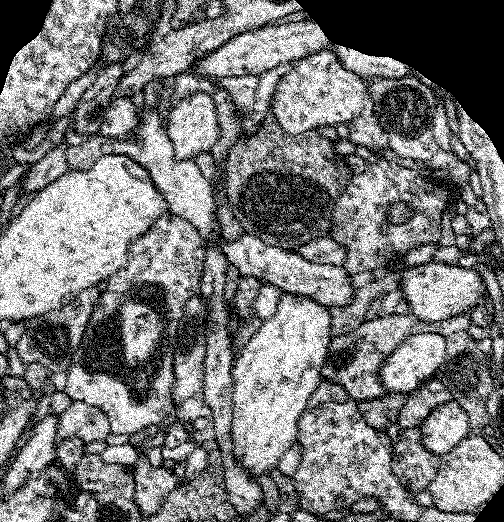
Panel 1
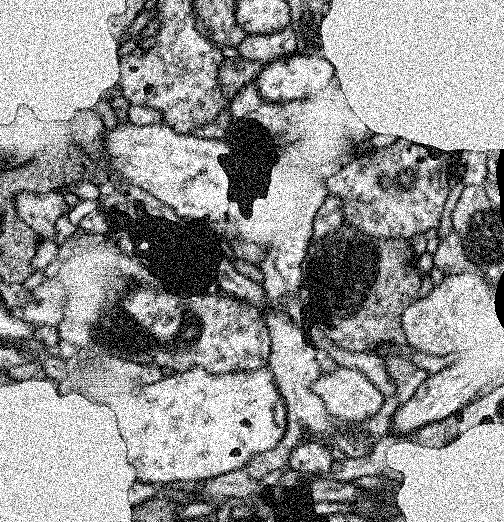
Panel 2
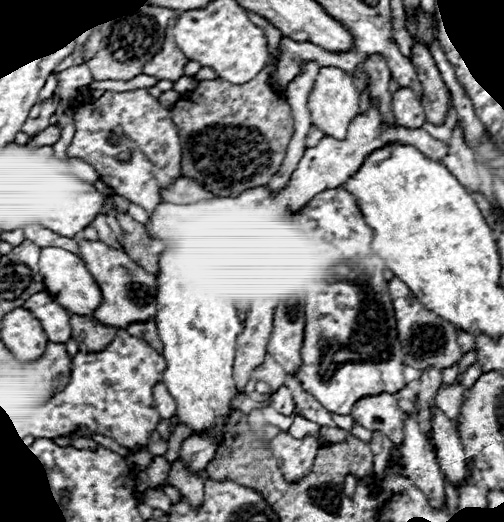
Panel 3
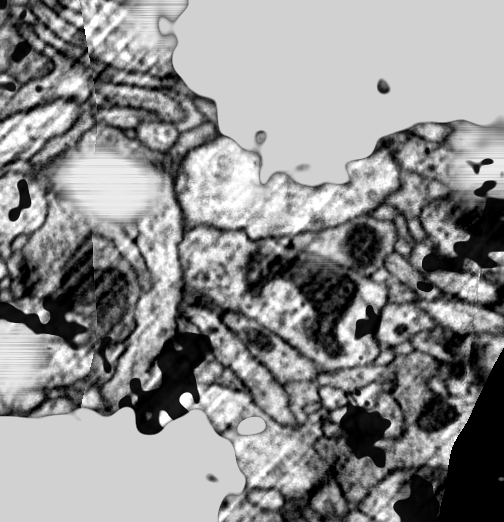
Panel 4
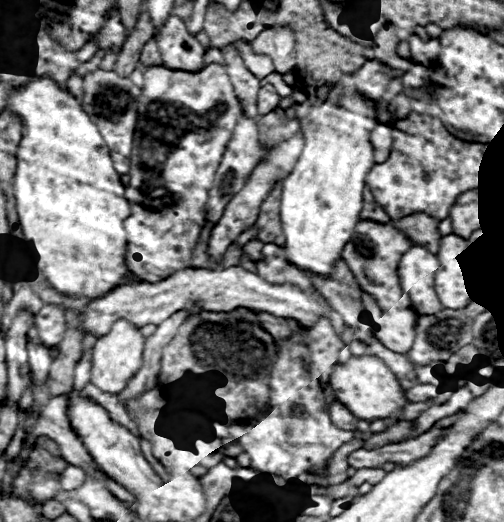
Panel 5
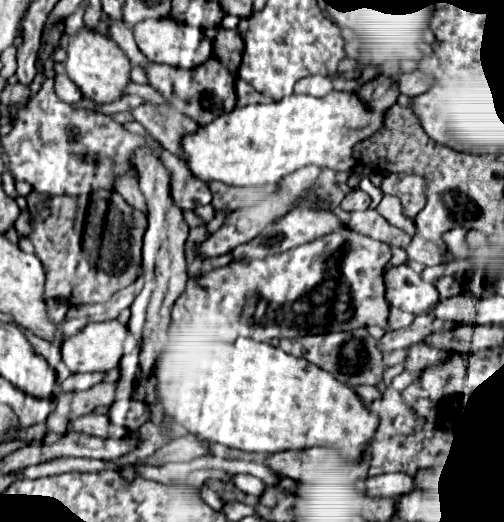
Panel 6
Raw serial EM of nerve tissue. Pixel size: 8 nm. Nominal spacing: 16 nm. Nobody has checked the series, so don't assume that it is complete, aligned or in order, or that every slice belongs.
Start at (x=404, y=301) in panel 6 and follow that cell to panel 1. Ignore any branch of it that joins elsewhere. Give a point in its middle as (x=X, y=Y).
(x=88, y=424)

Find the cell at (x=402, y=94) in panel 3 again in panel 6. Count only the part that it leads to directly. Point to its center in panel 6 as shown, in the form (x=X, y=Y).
(x=131, y=415)

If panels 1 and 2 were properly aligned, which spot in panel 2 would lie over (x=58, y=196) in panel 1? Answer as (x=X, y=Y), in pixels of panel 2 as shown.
(x=213, y=460)

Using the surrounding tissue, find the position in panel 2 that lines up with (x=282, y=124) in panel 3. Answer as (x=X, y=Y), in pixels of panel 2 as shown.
(x=347, y=338)

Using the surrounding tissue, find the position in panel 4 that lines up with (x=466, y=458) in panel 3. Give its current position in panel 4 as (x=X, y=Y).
(x=481, y=276)

